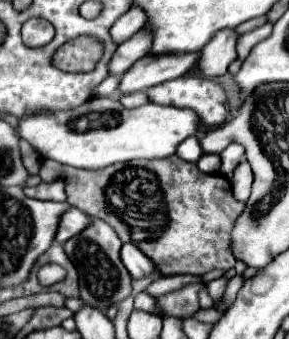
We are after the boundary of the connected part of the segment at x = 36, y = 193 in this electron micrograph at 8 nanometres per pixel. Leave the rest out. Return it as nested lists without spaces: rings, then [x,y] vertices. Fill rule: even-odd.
[[[61,181],[55,183],[39,183],[35,187],[25,187],[25,195],[31,199],[43,199],[43,201],[65,201],[65,189]]]

